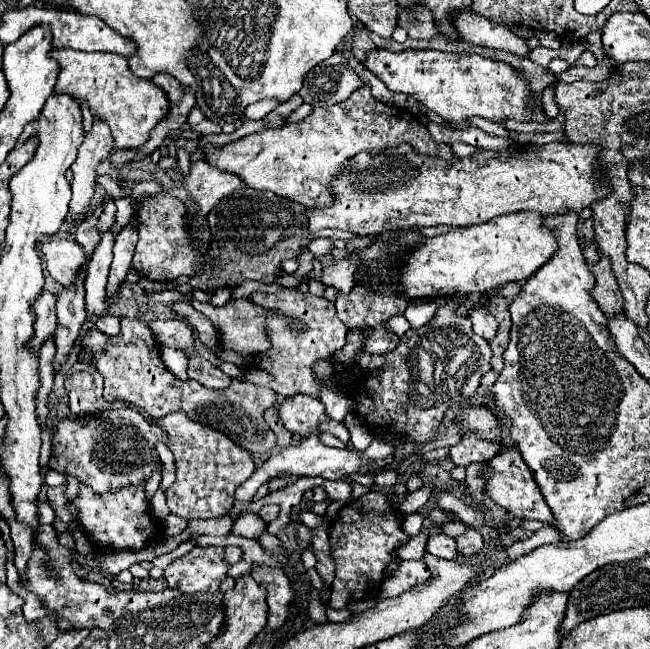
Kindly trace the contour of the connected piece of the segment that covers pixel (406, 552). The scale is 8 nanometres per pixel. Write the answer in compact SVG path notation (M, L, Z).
M425 518L420 533L416 537L408 539L408 543L398 549L398 557L400 559L422 559L424 549L426 549L426 541L428 541L427 530L430 527L435 527L435 524Z

